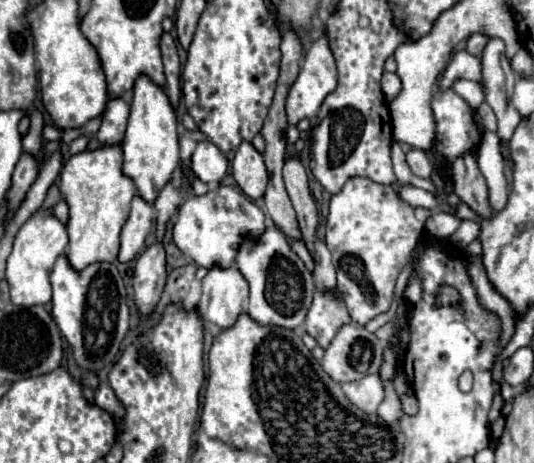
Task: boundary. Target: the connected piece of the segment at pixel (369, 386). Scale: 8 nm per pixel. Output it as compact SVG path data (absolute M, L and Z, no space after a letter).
M378 374L364 376L356 382L346 382L342 390L346 398L366 414L376 414L376 408L382 402L382 380L378 380Z

